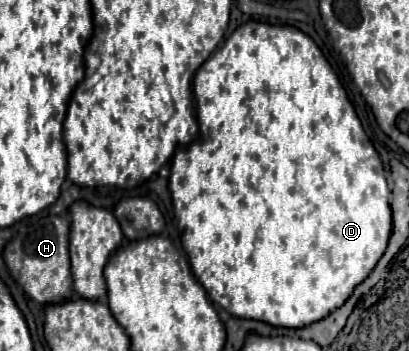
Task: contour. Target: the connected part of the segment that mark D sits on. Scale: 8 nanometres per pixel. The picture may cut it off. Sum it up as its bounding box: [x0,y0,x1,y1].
[170,22,392,328]

